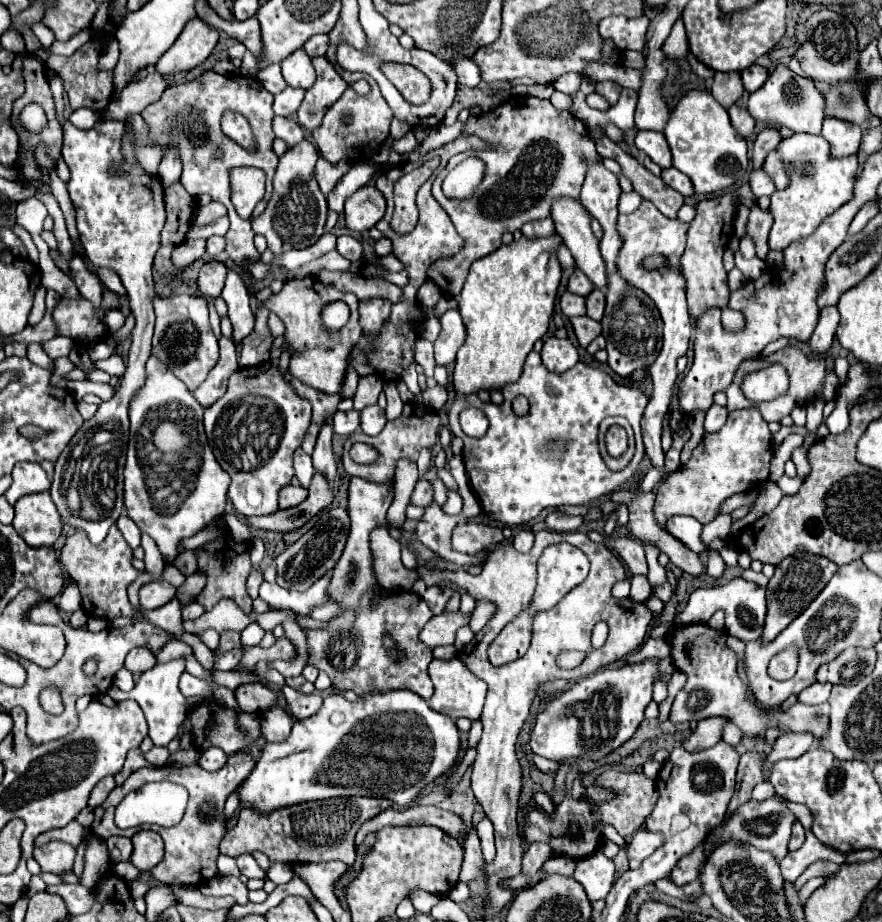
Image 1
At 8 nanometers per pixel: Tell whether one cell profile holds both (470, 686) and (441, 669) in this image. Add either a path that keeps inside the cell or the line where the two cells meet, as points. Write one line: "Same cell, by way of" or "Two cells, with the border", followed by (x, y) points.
Same cell, by way of (466, 684)

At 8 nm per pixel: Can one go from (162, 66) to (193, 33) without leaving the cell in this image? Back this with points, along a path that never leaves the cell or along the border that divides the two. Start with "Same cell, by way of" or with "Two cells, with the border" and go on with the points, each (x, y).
Same cell, by way of (180, 50)

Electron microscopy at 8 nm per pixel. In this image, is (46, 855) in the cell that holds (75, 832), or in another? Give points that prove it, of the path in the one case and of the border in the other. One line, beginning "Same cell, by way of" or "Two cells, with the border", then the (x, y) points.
Two cells, with the border (42, 844), (45, 843), (45, 841), (56, 839), (71, 844), (72, 846), (74, 846), (74, 848), (77, 848)

